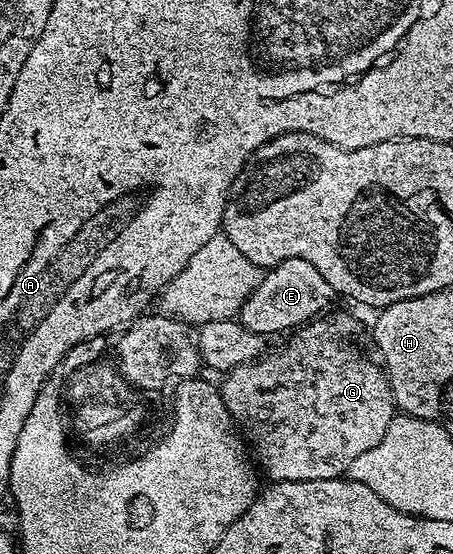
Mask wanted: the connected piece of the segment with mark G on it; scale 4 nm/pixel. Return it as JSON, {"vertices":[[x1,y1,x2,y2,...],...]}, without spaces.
{"vertices":[[319,316,297,327,296,332,289,335,290,342,279,350,263,353,262,362,251,360,238,366,220,382,220,393,230,417,252,447,257,465,266,469,267,479,303,482,341,478,356,456,380,444,388,424,394,419,396,403,385,369,377,361,365,358,361,348,350,339,354,326,348,319,330,317]]}

